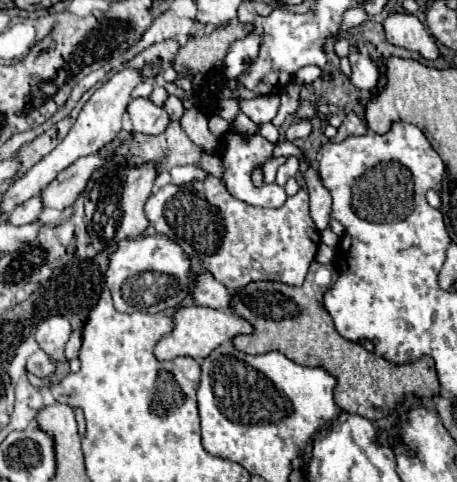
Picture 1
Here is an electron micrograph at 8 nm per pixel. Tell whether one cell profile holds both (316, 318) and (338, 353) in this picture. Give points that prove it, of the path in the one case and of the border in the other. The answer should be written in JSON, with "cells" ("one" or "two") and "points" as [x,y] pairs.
{"cells":"one","points":[[319,344]]}

